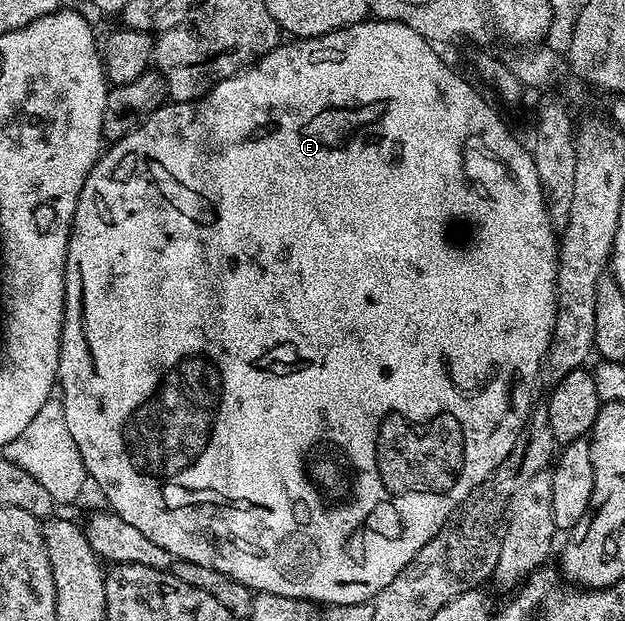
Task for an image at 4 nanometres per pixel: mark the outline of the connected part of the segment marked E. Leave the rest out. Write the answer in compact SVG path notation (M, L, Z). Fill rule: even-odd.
M367 17L367 18L365 18L365 19L363 19L363 20L362 20L362 22L361 22L361 23L353 23L353 25L351 25L351 27L342 27L342 28L341 28L341 29L339 29L339 31L333 31L333 32L332 32L332 33L328 33L328 34L327 34L327 35L321 35L321 36L320 36L320 37L312 37L312 38L311 38L311 39L298 39L298 40L297 40L297 41L286 41L286 42L283 42L283 43L282 43L282 44L281 44L281 45L280 45L280 46L278 46L278 47L277 47L277 48L276 48L276 49L272 49L272 53L268 53L268 54L267 54L267 55L265 55L265 57L264 57L264 58L263 58L263 59L259 59L259 60L258 60L258 62L257 62L257 63L253 63L253 64L252 64L252 65L251 65L251 67L248 67L248 68L246 68L246 70L245 70L245 71L241 71L241 72L240 72L240 73L236 73L236 74L235 74L235 75L233 75L233 76L232 76L232 77L228 77L228 78L227 78L227 79L225 79L225 80L224 80L224 81L220 81L220 82L219 82L219 83L217 83L217 85L215 85L215 86L214 86L214 87L213 87L213 89L212 89L212 90L210 90L210 91L209 91L209 93L207 93L207 95L206 95L206 96L205 96L205 97L204 97L204 98L202 98L202 99L189 99L189 101L187 101L187 102L186 102L186 103L176 103L176 102L173 102L173 101L170 101L170 102L167 102L167 103L166 103L166 104L165 104L165 105L163 105L163 106L161 106L161 107L158 107L158 108L157 108L157 109L156 109L156 110L154 110L154 112L152 112L152 114L151 114L151 115L150 115L150 116L149 116L149 117L147 117L147 118L146 118L146 119L144 119L144 120L142 120L142 122L141 122L141 124L140 124L140 126L139 126L139 127L137 127L137 129L135 129L135 131L129 131L129 132L128 132L128 134L127 134L127 135L126 135L126 136L124 136L124 137L123 137L123 138L122 138L122 139L116 139L116 140L113 140L113 142L111 142L111 143L110 143L110 144L109 144L109 146L107 146L107 147L106 147L106 148L105 148L105 150L103 150L103 152L102 152L102 154L101 154L101 155L99 155L99 156L98 156L98 164L97 164L97 165L96 165L96 166L94 166L94 167L93 167L93 169L91 169L91 171L90 171L90 172L89 172L89 173L88 173L88 177L87 177L87 178L86 178L86 180L85 180L85 181L84 181L84 189L80 189L80 197L79 197L79 198L78 198L78 204L77 204L77 205L76 205L76 213L75 213L75 214L74 214L74 223L73 223L73 225L71 225L71 227L70 227L70 240L69 240L69 241L68 241L68 249L67 249L67 250L66 250L66 304L65 304L65 305L64 305L64 325L63 325L63 326L62 326L62 344L61 344L61 345L60 345L60 361L59 361L59 362L58 362L58 382L57 382L57 386L58 386L58 387L59 387L59 388L60 388L60 402L61 402L61 405L62 405L62 408L63 408L63 409L64 409L64 413L65 413L65 414L66 414L66 416L67 416L67 417L68 417L68 429L69 429L69 431L70 431L70 432L71 432L71 433L72 433L72 441L76 441L76 449L80 449L80 457L81 457L81 458L82 458L82 460L83 460L83 461L84 461L84 465L85 465L85 466L86 466L86 474L87 474L87 476L89 476L89 478L90 478L90 479L91 479L91 480L92 480L92 483L95 483L95 485L96 485L96 486L98 486L98 487L99 487L99 489L100 489L100 490L102 490L102 495L103 495L103 497L104 497L104 498L106 498L106 499L107 499L107 501L108 501L108 502L110 502L110 503L107 503L107 504L108 504L108 507L109 507L109 510L111 510L111 511L113 511L113 512L114 512L114 514L116 514L116 515L119 515L119 516L120 516L120 517L124 517L124 521L128 521L128 525L133 525L133 527L135 527L135 528L136 528L136 529L140 529L140 533L144 533L144 537L148 537L148 541L152 541L152 545L160 545L160 549L168 549L168 553L169 553L169 554L170 554L170 555L171 555L171 557L173 557L173 558L174 558L174 559L183 559L183 560L184 560L184 561L192 561L192 562L193 562L193 563L195 563L195 564L196 564L196 565L204 565L204 569L216 569L216 573L224 573L224 574L225 574L225 575L227 575L227 576L228 576L228 577L232 577L232 581L240 581L240 585L244 585L244 586L245 586L245 587L247 587L247 589L249 589L249 590L250 590L250 591L252 591L252 592L255 592L255 593L257 593L257 592L259 592L259 591L263 591L263 592L264 592L264 593L276 593L276 594L277 594L277 595L279 595L279 596L280 596L280 597L292 597L292 598L293 598L293 599L309 599L309 600L310 600L310 602L311 602L311 603L321 603L321 604L323 604L323 605L325 605L325 604L327 604L327 603L368 603L368 602L371 602L371 600L373 600L373 599L374 599L374 598L375 598L375 597L377 597L377 595L378 595L378 594L379 594L379 593L380 593L380 592L382 592L382 590L384 590L384 588L386 588L386 586L387 586L387 585L389 585L389 584L390 584L390 582L391 582L391 581L392 581L392 580L394 580L394 578L395 578L395 577L397 577L397 575L398 575L398 574L399 574L399 573L400 573L400 572L402 572L402 571L403 571L403 569L404 569L404 568L406 568L406 567L407 567L407 566L408 566L408 565L409 565L409 563L411 563L411 562L412 562L412 560L413 560L413 559L414 559L414 558L415 558L415 557L416 557L416 553L420 553L420 549L424 549L424 545L428 545L428 541L432 541L432 537L436 537L436 533L437 533L437 532L438 532L438 530L439 530L439 529L441 529L441 527L443 527L443 526L444 526L444 524L445 524L445 523L446 523L446 522L447 522L447 521L448 521L448 520L450 520L450 517L451 517L451 515L453 515L453 514L454 514L454 512L455 512L455 511L457 511L457 509L458 509L458 506L459 506L459 505L461 505L461 504L462 504L462 503L463 503L463 502L464 502L464 501L465 501L465 500L466 500L466 498L467 498L467 497L468 497L468 496L470 496L470 495L471 495L471 493L473 493L473 491L474 491L474 490L476 490L476 488L477 488L477 487L478 487L478 486L479 486L479 485L481 485L481 483L483 483L483 481L484 481L484 480L485 480L485 479L489 479L489 478L490 478L490 476L491 476L491 475L493 475L493 473L494 473L494 471L495 471L495 470L496 470L496 468L498 468L498 467L499 467L499 466L500 466L500 465L501 465L501 464L502 464L502 462L503 462L503 461L504 461L504 457L508 457L508 453L512 453L512 445L516 445L516 437L520 437L520 433L521 433L521 432L522 432L522 430L523 430L523 429L524 429L524 425L525 425L525 424L526 424L526 419L527 419L527 417L528 417L528 416L530 416L530 412L531 412L531 410L532 410L532 404L533 404L533 403L534 403L534 402L535 402L535 399L536 399L536 396L534 396L534 387L535 387L535 388L536 388L536 384L537 384L537 383L538 383L538 370L539 370L539 369L540 369L540 365L541 365L541 364L542 364L542 359L543 359L543 357L544 357L544 356L546 356L546 350L547 350L547 349L548 349L548 345L549 345L549 344L550 344L550 342L551 342L551 341L552 341L552 333L553 333L553 332L554 332L554 326L555 326L555 325L556 325L556 309L557 309L557 308L558 308L558 249L559 249L559 246L560 246L560 239L559 239L559 236L558 236L558 235L557 235L557 234L556 234L556 232L555 232L555 230L554 230L554 226L553 226L553 225L552 225L552 224L550 224L550 218L549 218L549 217L548 217L548 213L547 213L547 212L546 212L546 202L545 202L545 201L544 201L544 197L543 197L543 196L542 196L542 190L541 190L541 189L540 189L540 177L536 177L536 165L535 165L535 164L534 164L534 157L533 157L533 154L531 154L531 152L530 152L530 151L529 151L529 150L528 150L528 147L527 147L527 144L526 144L526 147L525 147L525 145L524 145L524 144L522 144L522 143L521 143L521 141L520 141L520 140L518 140L518 139L517 139L517 137L516 137L516 136L514 136L514 135L513 135L513 133L512 133L512 132L510 132L510 127L509 127L509 125L508 125L508 124L506 124L506 123L505 123L505 121L504 121L504 120L502 120L502 119L501 119L501 117L500 117L500 116L498 116L498 111L497 111L497 109L496 109L496 108L494 108L494 107L493 107L493 105L492 105L492 104L490 104L490 103L489 103L489 101L488 101L488 100L486 100L486 99L485 99L485 97L484 97L484 96L482 96L482 95L481 95L481 93L480 93L480 92L478 92L478 91L477 91L477 89L476 89L476 88L474 88L474 87L473 87L473 85L472 85L472 84L470 84L470 83L469 83L469 81L468 81L468 80L466 80L466 79L461 79L461 77L460 77L460 76L458 76L458 75L457 75L457 73L456 73L456 72L454 72L454 71L453 71L453 69L452 69L452 68L450 68L450 67L449 67L449 65L448 65L448 64L446 64L446 63L445 63L445 61L444 61L444 60L442 60L442 59L441 59L441 57L440 57L440 56L438 56L438 55L437 55L437 53L436 53L436 52L434 52L434 51L437 51L437 50L436 50L436 47L435 47L435 44L433 44L433 43L431 43L431 42L430 42L430 40L428 40L428 39L426 39L426 38L425 38L425 37L424 37L424 36L423 36L423 35L421 35L421 34L420 34L420 33L416 33L416 29L408 29L408 25L400 25L400 24L399 24L399 23L397 23L397 22L396 22L396 21L388 21L388 20L387 20L387 19L380 19L380 18L377 18L377 17Z

